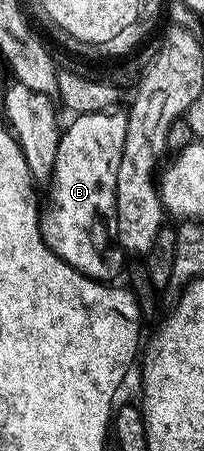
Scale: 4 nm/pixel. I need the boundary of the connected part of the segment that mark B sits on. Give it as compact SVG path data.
M106 111L102 113L78 113L69 126L64 126L59 147L55 155L55 167L51 178L53 185L53 209L40 214L41 234L59 259L78 269L83 275L95 281L108 282L121 268L126 268L126 254L120 244L115 243L115 233L111 226L117 215L117 176L119 163L123 159L125 128L129 122L124 112Z

